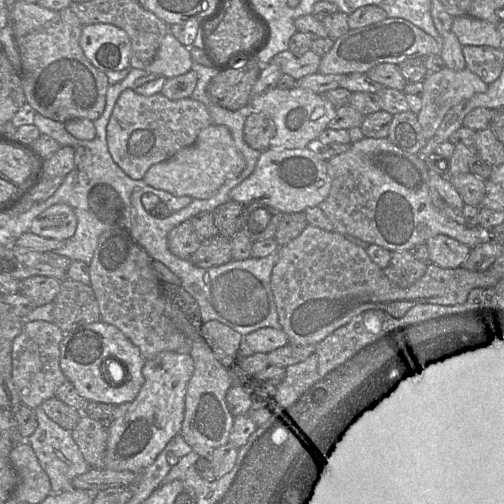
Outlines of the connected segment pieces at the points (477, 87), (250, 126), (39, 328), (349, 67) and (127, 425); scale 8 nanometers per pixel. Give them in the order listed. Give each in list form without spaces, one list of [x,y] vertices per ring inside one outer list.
[[[444,67],[429,73],[422,82],[422,106],[416,116],[427,140],[434,136],[452,107],[488,89],[488,85],[467,68],[454,71]]]
[[[247,112],[243,135],[249,147],[257,151],[264,151],[270,148],[270,140],[275,133],[275,123],[268,114]]]
[[[25,322],[12,343],[11,375],[21,403],[31,409],[55,396],[57,389],[67,380],[60,368],[60,343],[64,333],[53,322]]]
[[[386,18],[380,22],[358,29],[349,29],[347,33],[334,40],[332,48],[321,57],[318,73],[366,74],[371,68],[390,63],[399,65],[406,59],[425,58],[440,55],[441,44],[422,29],[401,18]]]
[[[161,352],[146,359],[142,369],[144,384],[136,398],[130,403],[117,406],[116,417],[108,428],[107,449],[104,468],[116,471],[141,473],[150,466],[167,443],[180,434],[185,411],[185,396],[189,380],[194,372],[194,362],[190,353]]]

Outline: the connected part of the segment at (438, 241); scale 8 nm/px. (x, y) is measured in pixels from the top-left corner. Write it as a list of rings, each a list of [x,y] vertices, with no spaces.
[[[438,234],[427,241],[429,263],[442,268],[456,268],[466,260],[472,248],[447,235]]]

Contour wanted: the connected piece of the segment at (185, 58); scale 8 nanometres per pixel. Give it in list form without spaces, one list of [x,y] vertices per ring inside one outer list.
[[[169,32],[162,39],[159,49],[147,69],[149,73],[172,78],[190,71],[192,63],[189,47],[181,44]]]

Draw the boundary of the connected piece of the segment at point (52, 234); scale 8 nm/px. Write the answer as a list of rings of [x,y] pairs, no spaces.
[[[54,204],[39,214],[30,226],[30,232],[43,237],[67,240],[76,231],[77,217],[71,206]]]

